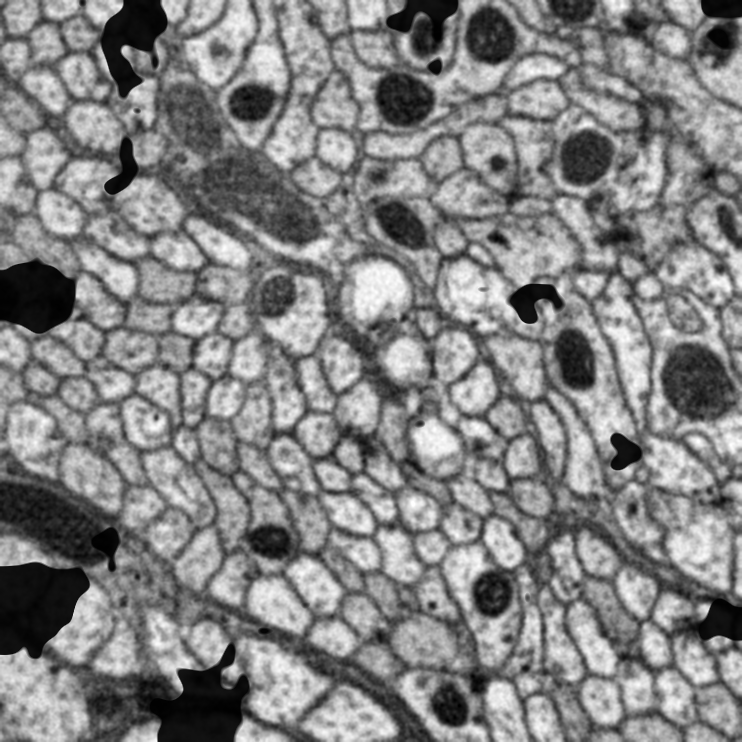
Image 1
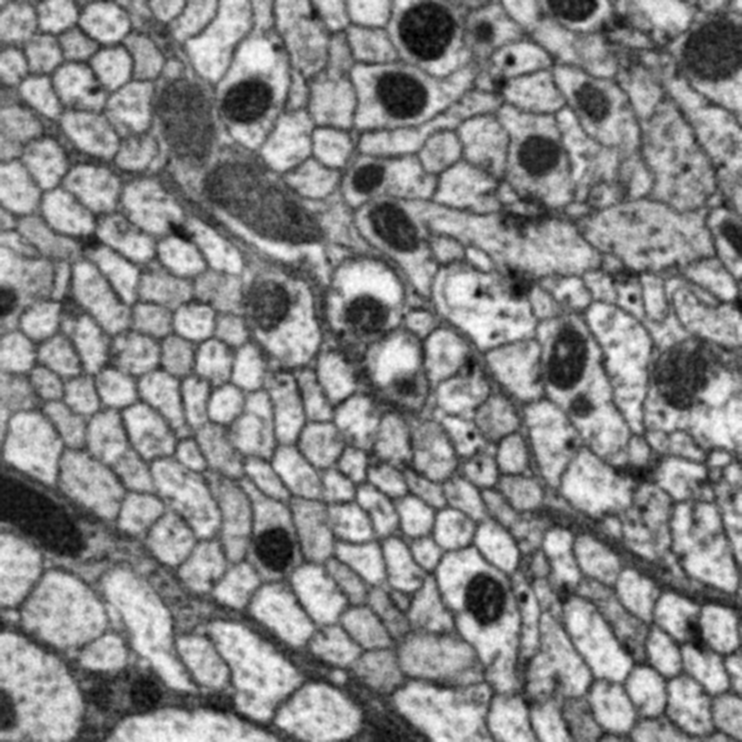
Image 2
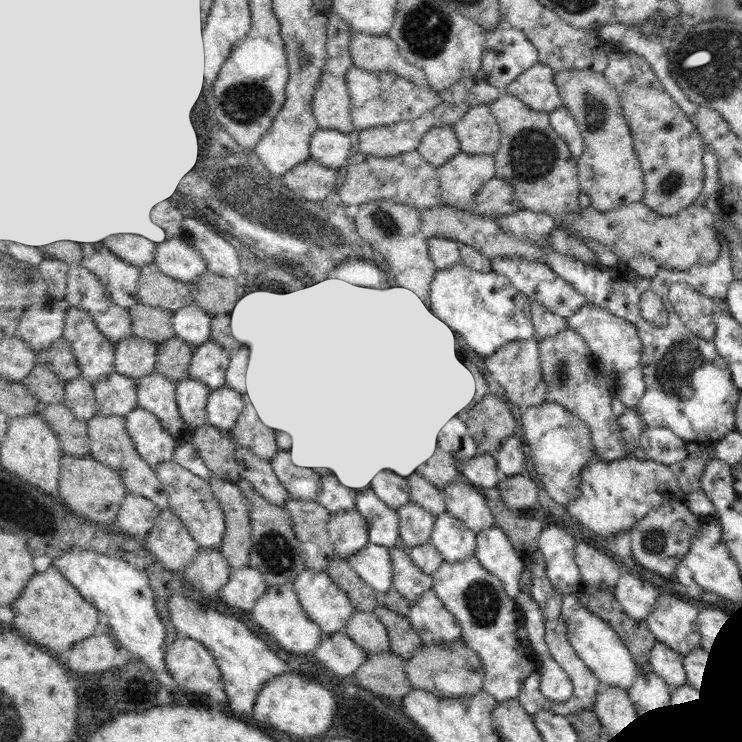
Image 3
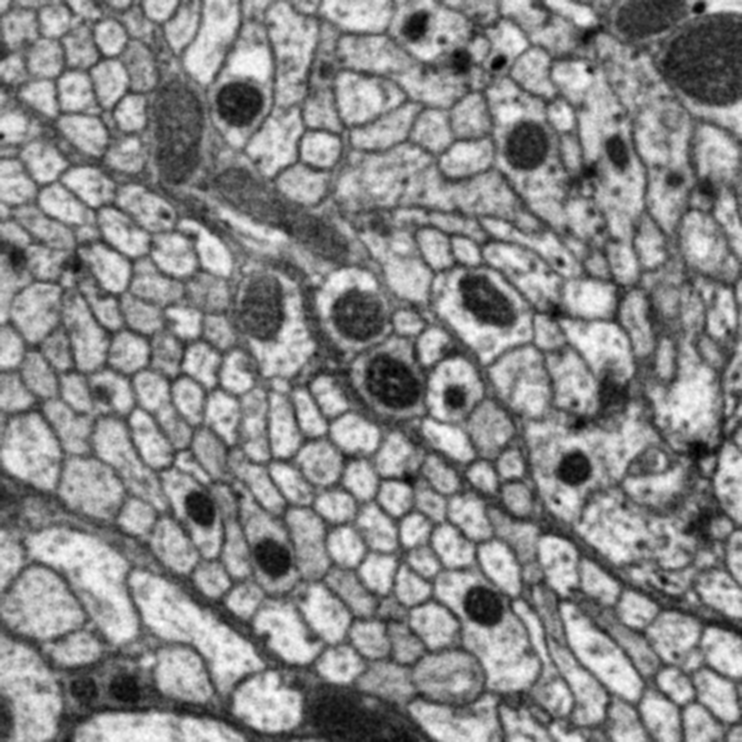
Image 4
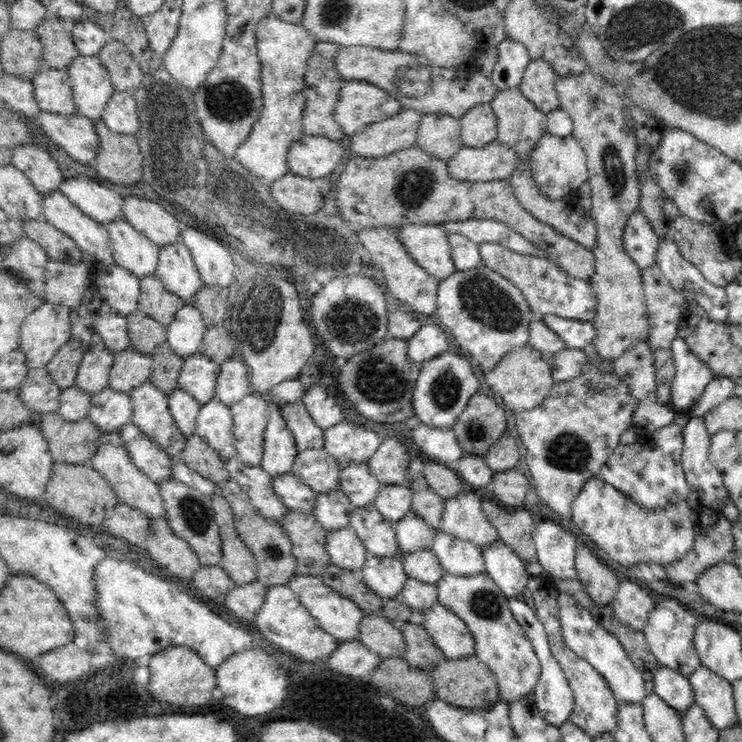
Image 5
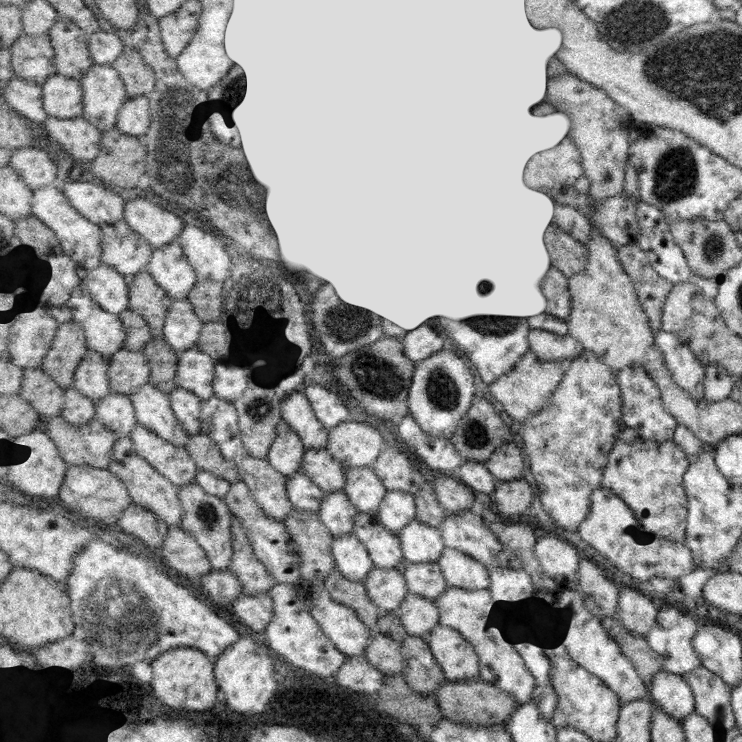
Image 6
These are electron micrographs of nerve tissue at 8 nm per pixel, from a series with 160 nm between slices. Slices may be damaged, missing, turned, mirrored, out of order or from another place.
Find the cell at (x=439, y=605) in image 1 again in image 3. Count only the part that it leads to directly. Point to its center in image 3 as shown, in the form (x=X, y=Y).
(x=427, y=615)

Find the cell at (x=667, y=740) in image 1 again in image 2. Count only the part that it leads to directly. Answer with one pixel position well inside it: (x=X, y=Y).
(x=660, y=741)

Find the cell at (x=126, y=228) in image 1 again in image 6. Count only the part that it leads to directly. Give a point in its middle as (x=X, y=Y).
(x=122, y=247)

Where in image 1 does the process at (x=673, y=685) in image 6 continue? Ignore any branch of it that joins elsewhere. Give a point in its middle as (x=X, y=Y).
(x=656, y=648)

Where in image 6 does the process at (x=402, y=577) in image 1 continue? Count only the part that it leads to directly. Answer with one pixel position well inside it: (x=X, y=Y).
(x=420, y=617)

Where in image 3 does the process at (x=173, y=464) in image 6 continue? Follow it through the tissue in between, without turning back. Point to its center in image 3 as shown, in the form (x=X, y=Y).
(x=155, y=444)

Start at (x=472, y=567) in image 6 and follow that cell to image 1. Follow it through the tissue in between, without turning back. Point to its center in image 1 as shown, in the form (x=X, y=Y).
(x=463, y=526)

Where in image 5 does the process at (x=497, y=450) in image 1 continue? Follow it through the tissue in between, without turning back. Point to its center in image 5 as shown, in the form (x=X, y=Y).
(x=441, y=444)

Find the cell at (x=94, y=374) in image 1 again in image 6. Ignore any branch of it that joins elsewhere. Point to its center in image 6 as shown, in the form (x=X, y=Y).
(x=117, y=411)

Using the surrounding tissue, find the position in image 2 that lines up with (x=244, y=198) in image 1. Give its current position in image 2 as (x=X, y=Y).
(x=239, y=199)

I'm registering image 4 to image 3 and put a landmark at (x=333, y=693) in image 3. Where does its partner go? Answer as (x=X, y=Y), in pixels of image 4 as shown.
(x=329, y=697)

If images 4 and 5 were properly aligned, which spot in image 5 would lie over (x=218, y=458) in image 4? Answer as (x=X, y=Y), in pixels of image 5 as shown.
(x=212, y=463)

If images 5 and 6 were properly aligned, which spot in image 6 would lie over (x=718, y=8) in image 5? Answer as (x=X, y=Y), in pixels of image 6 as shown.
(x=720, y=8)

